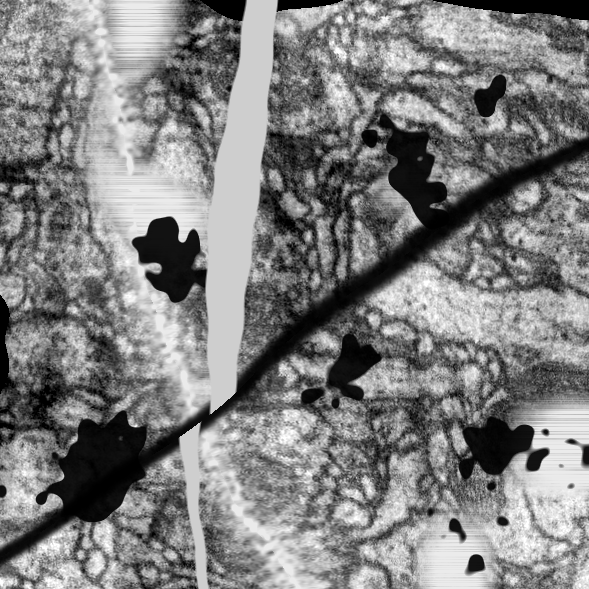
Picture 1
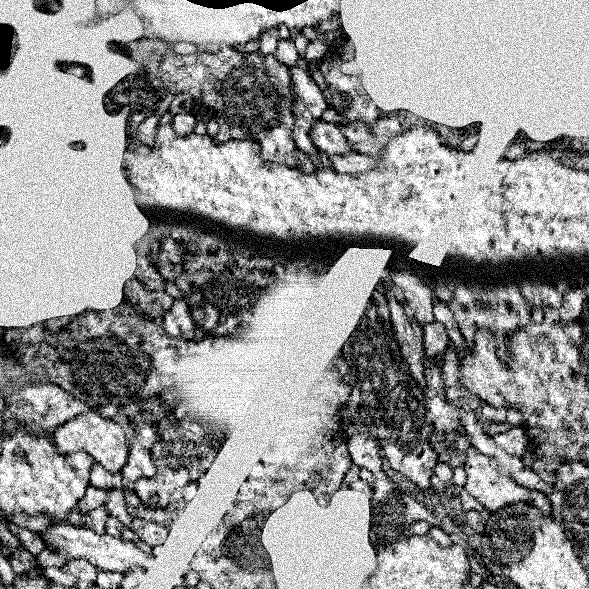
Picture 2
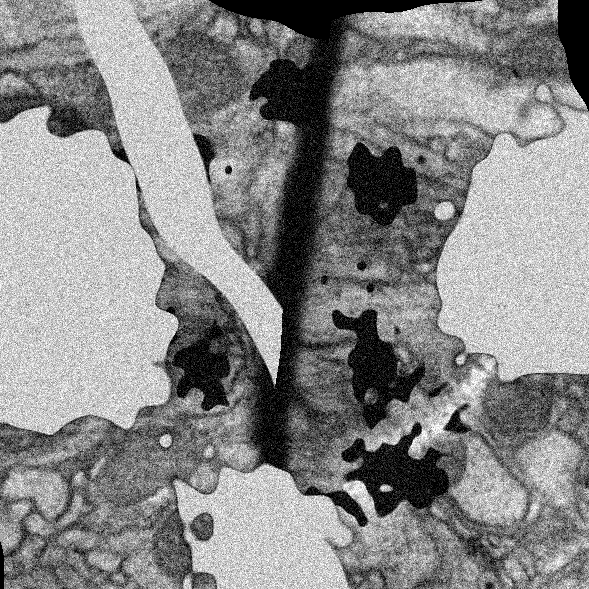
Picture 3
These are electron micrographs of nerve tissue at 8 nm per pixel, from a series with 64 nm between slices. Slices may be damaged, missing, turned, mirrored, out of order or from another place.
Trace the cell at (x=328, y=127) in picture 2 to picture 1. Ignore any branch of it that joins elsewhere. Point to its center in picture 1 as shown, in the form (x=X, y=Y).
(x=404, y=103)

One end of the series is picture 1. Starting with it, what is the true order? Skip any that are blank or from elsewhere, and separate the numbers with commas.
1, 3, 2

